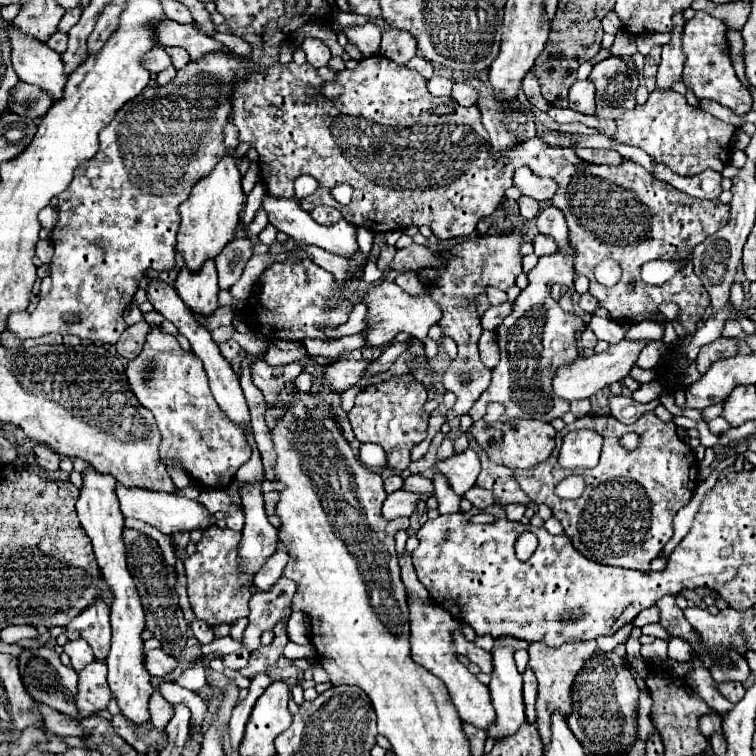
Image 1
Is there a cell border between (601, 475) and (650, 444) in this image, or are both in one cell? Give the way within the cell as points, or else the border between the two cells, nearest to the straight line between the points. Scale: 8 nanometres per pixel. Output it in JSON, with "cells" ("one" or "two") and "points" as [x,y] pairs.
{"cells":"one","points":[[628,460]]}

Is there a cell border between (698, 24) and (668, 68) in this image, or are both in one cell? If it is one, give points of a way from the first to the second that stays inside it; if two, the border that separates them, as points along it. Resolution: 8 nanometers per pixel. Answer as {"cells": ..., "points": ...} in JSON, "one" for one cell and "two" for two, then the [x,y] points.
{"cells":"two","points":[[682,80],[682,72],[686,61],[685,54],[682,50],[682,34],[684,31],[684,24],[686,20]]}

